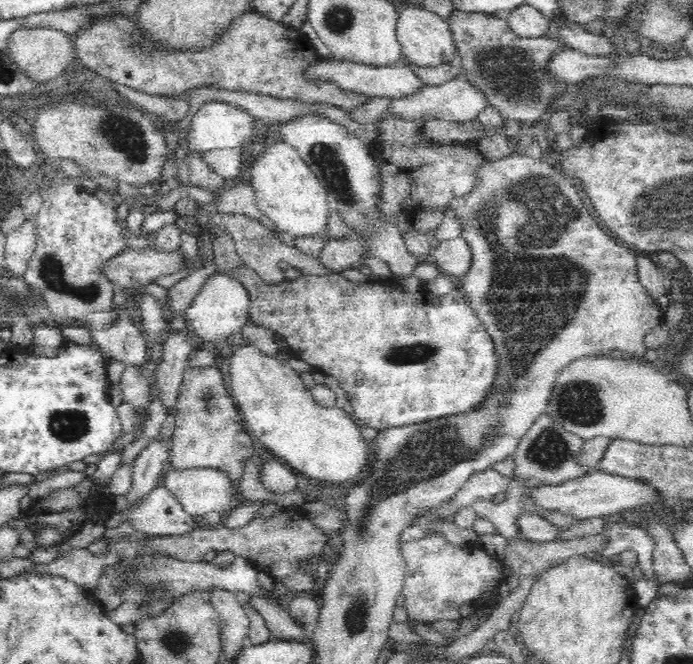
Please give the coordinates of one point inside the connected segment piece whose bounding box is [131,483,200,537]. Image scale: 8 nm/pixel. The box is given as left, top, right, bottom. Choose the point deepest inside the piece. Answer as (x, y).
(161, 515)

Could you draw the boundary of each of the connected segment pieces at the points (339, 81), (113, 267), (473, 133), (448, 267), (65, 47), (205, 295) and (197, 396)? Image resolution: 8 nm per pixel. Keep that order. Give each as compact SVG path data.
M336 57L333 59L320 58L318 62L308 64L304 68L304 75L310 81L334 81L335 85L345 92L354 91L369 97L392 97L396 99L411 95L414 91L422 88L422 83L415 77L415 74L399 61L388 66L373 67Z
M148 248L141 251L120 252L107 263L103 274L111 280L113 286L131 290L154 283L157 276L172 274L182 266L178 252L164 254Z
M430 119L423 124L421 136L429 142L468 143L481 139L486 130L481 128L477 120L466 122L454 122L444 119Z
M457 237L455 240L435 242L432 261L453 279L463 279L472 267L473 253L464 237Z
M36 27L17 29L9 38L8 55L12 62L28 78L36 82L50 82L62 76L77 58L76 42L72 42L70 34L56 28Z
M212 274L202 290L193 298L190 308L183 311L186 325L200 345L218 346L220 340L228 340L248 324L251 316L251 299L248 290L226 275Z
M216 368L188 370L183 376L178 398L178 416L175 418L175 428L172 434L172 464L171 469L212 467L224 471L232 483L239 484L244 473L244 461L252 456L252 440L245 430L245 423L236 402L230 400L230 389L222 380L222 372Z

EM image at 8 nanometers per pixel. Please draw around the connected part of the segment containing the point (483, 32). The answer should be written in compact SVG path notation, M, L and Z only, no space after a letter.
M454 10L447 21L458 54L462 56L464 78L476 86L488 98L490 106L496 107L507 120L516 120L516 124L522 124L524 129L528 124L536 124L536 119L556 105L552 96L569 87L566 80L555 76L547 67L551 56L565 49L562 41L516 36L504 16L482 12Z

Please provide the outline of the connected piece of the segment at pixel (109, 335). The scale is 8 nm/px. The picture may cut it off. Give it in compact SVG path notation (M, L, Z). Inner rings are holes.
M126 306L119 313L119 322L114 327L92 330L91 338L102 347L104 355L109 359L123 362L126 366L140 368L150 361L148 338L134 326Z

